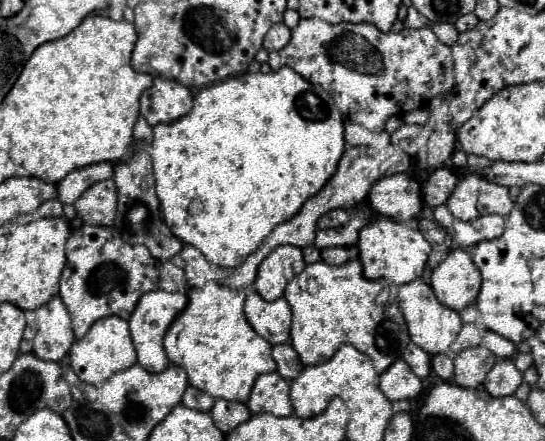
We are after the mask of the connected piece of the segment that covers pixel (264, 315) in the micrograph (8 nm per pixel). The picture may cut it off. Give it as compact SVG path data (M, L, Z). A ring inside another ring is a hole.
M256 292L248 294L244 306L246 318L254 332L264 340L278 344L290 338L290 320L292 308L284 298L276 298L272 302L262 300Z

